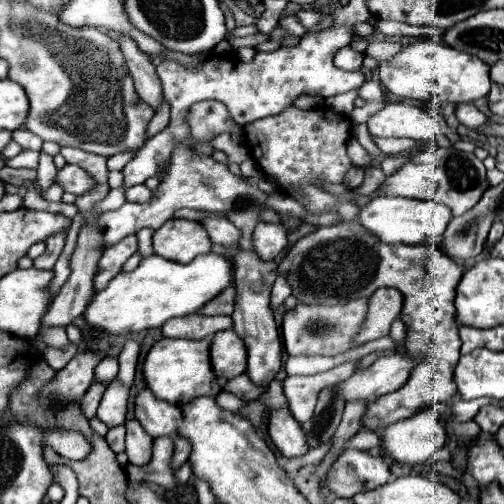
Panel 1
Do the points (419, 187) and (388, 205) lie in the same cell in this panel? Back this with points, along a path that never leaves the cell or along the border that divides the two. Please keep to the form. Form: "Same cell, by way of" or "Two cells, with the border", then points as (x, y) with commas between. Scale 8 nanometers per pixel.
Two cells, with the border (384, 195), (399, 196), (404, 198), (415, 198), (418, 200), (437, 200), (437, 203), (442, 203), (450, 207), (453, 217)

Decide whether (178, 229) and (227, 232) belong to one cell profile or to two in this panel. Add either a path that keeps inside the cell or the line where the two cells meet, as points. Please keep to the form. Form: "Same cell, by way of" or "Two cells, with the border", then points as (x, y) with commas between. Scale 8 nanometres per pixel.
Two cells, with the border (201, 222), (204, 225), (204, 228), (208, 231), (208, 234), (210, 235), (210, 238), (212, 239), (213, 243)

